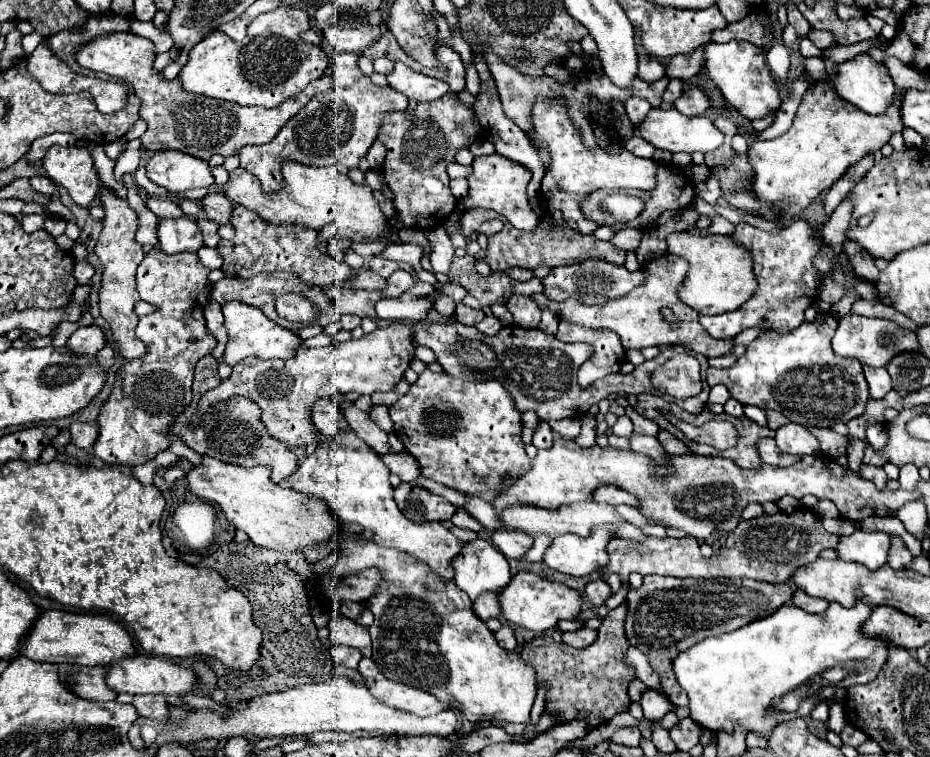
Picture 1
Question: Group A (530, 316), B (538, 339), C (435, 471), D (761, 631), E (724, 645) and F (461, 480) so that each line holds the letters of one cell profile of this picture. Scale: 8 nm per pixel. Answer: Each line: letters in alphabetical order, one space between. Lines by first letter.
A
B
C F
D E

